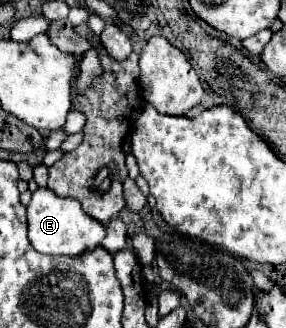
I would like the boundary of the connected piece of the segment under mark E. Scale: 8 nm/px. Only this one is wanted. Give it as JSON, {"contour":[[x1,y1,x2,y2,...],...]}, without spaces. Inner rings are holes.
{"contour":[[37,188,27,204,27,238,31,246,47,256,77,256,93,250,105,238,105,226,89,218,75,198,61,198,49,188]]}

